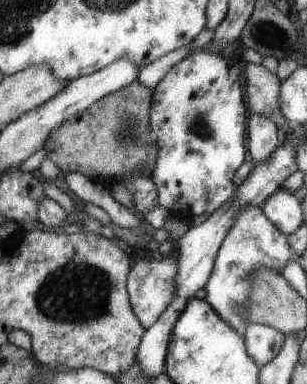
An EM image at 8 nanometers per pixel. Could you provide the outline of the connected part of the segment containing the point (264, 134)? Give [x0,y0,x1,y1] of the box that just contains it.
[250,114,280,164]

